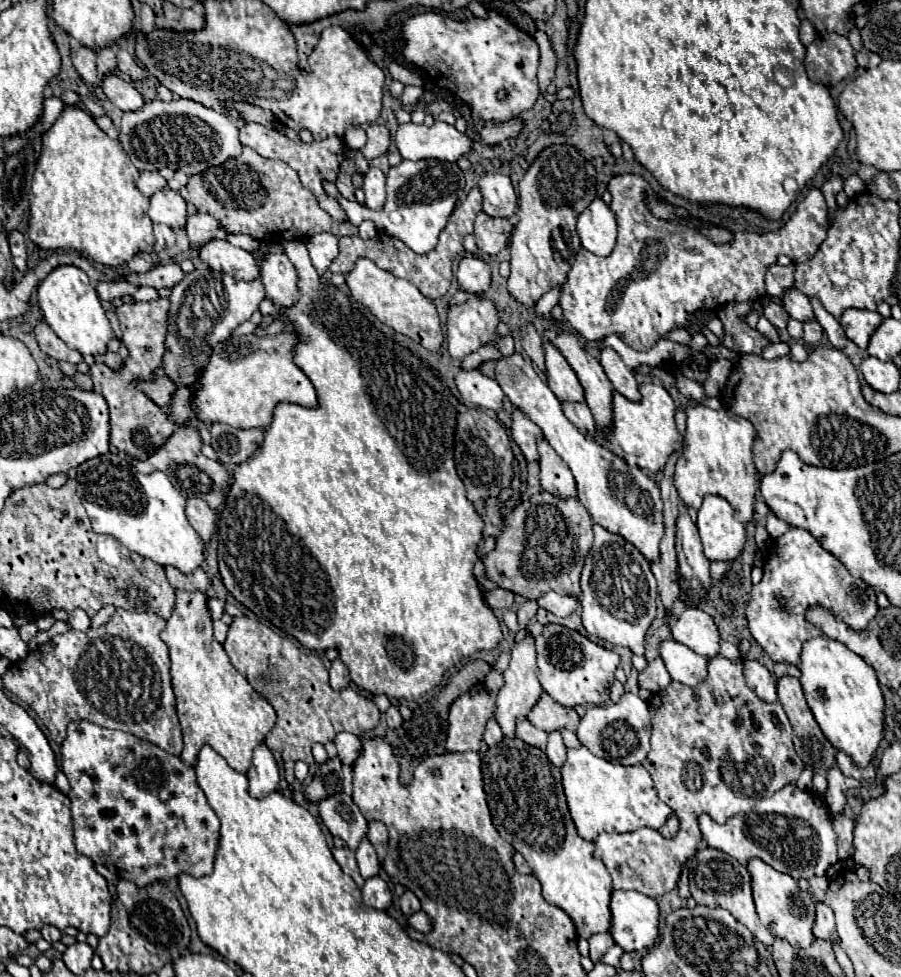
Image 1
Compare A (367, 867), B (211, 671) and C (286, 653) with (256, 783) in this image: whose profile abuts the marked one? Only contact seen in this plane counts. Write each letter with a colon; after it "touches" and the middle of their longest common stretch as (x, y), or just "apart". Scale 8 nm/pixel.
A: apart
B: touches (252, 757)
C: touches (267, 746)

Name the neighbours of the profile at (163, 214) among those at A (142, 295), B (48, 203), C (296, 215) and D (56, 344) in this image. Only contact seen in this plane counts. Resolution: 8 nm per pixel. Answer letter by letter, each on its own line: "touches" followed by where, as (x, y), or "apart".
A: apart
B: touches (147, 214)
C: touches (182, 196)
D: apart

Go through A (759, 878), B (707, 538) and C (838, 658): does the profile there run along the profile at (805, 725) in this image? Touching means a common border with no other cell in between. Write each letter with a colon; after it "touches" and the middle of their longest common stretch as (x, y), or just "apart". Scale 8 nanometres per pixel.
A: apart
B: apart
C: touches (814, 716)

